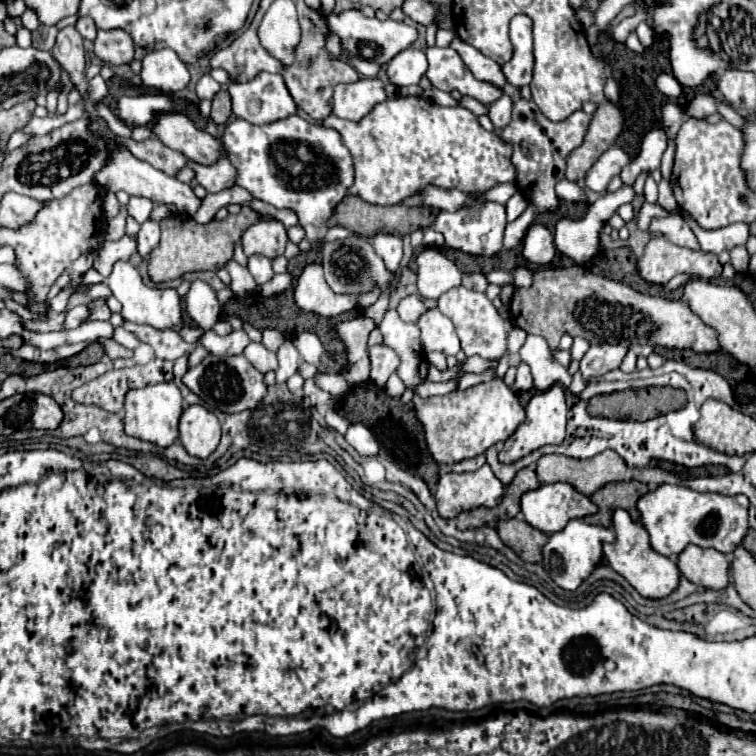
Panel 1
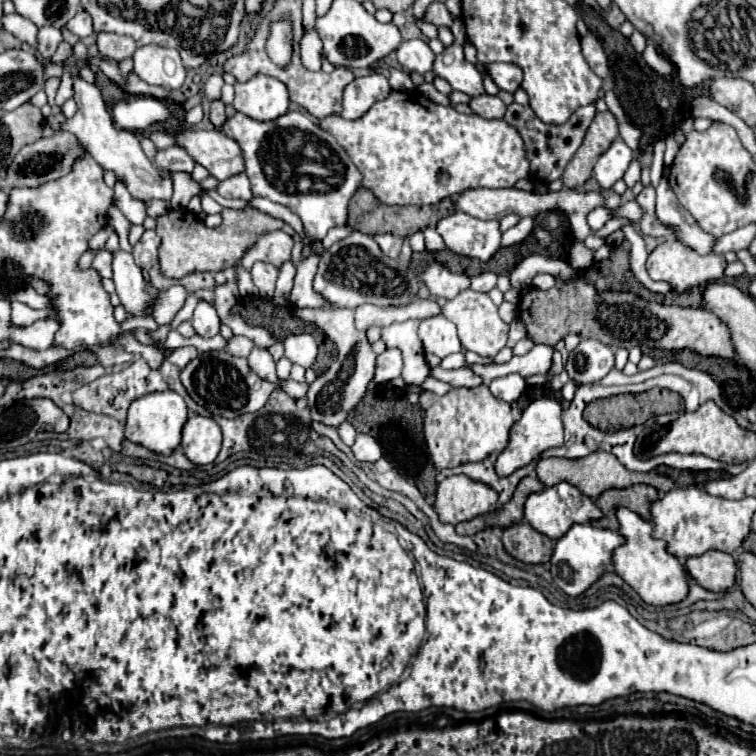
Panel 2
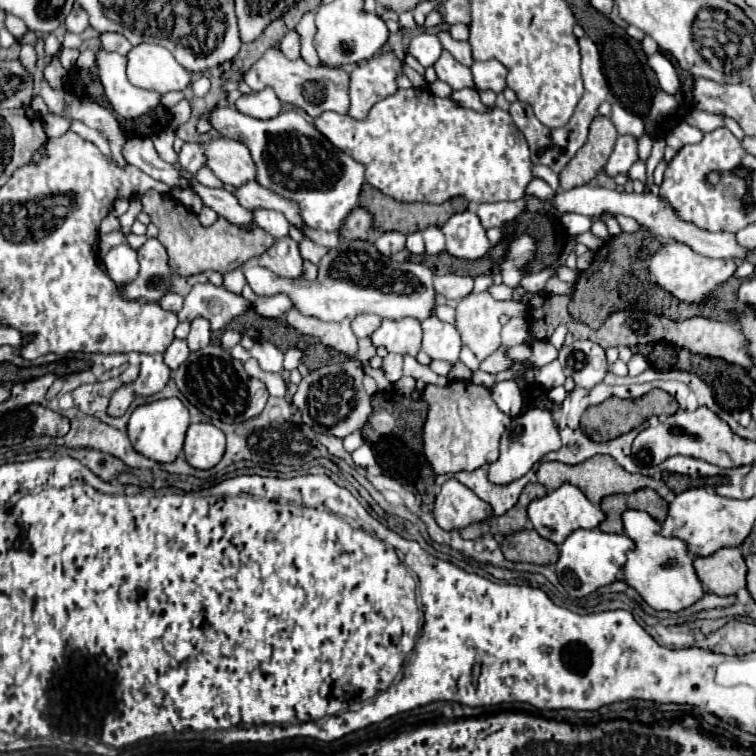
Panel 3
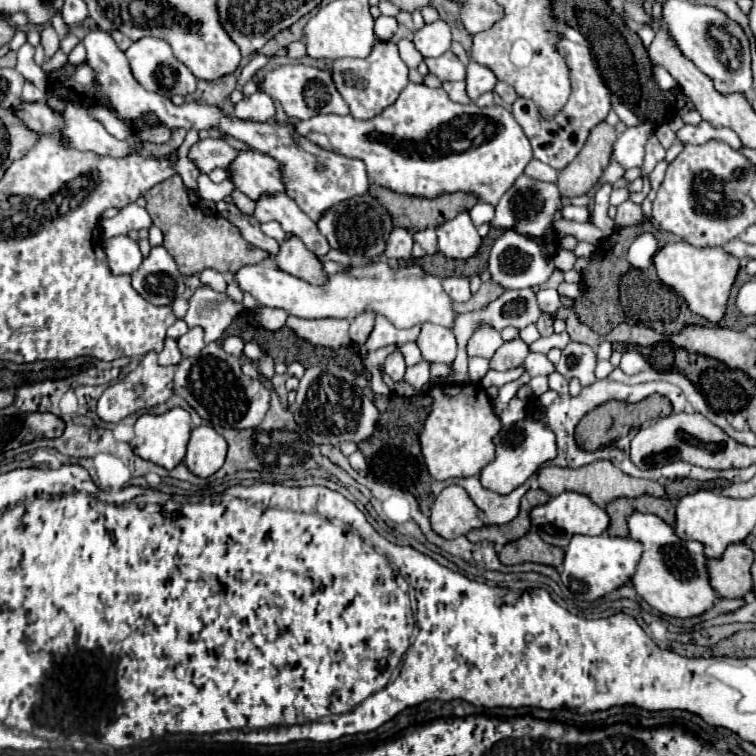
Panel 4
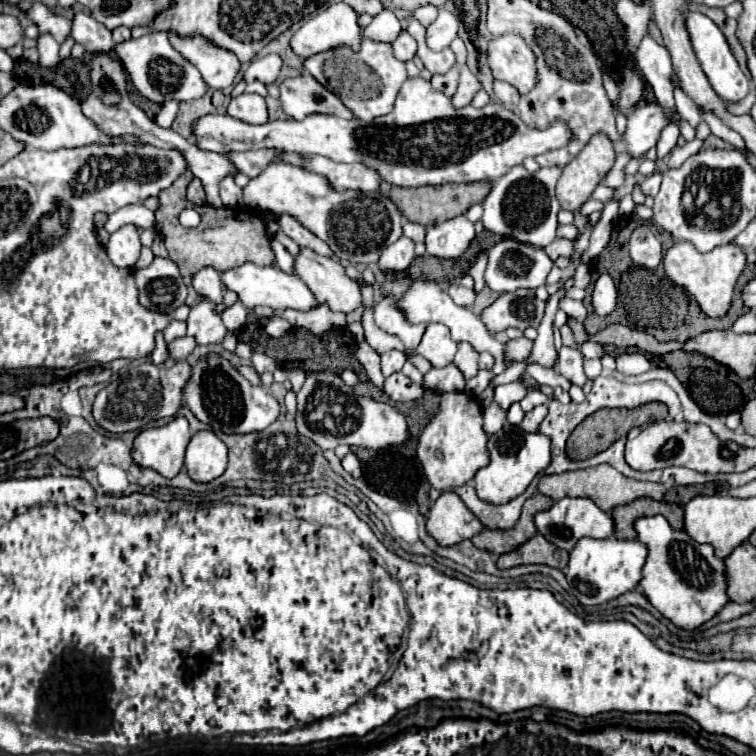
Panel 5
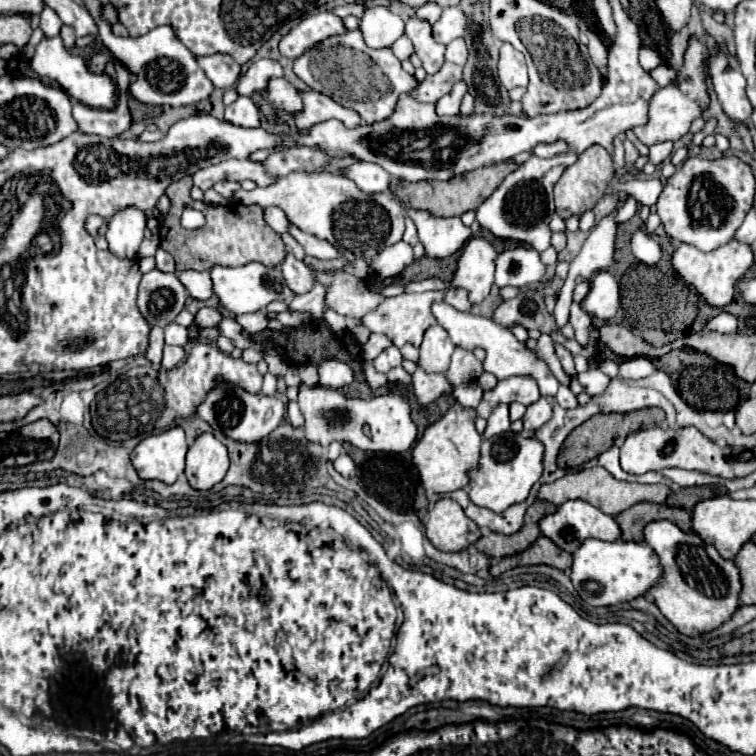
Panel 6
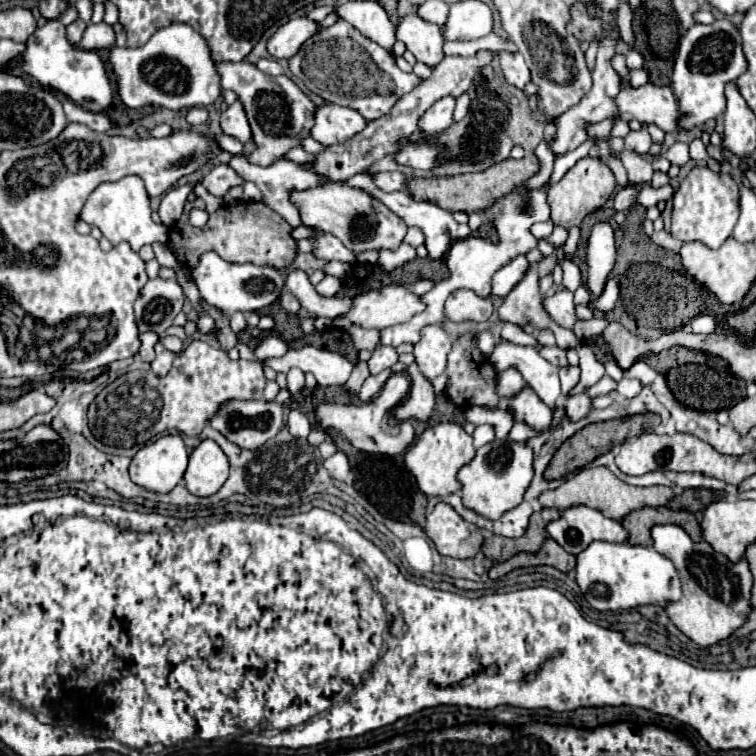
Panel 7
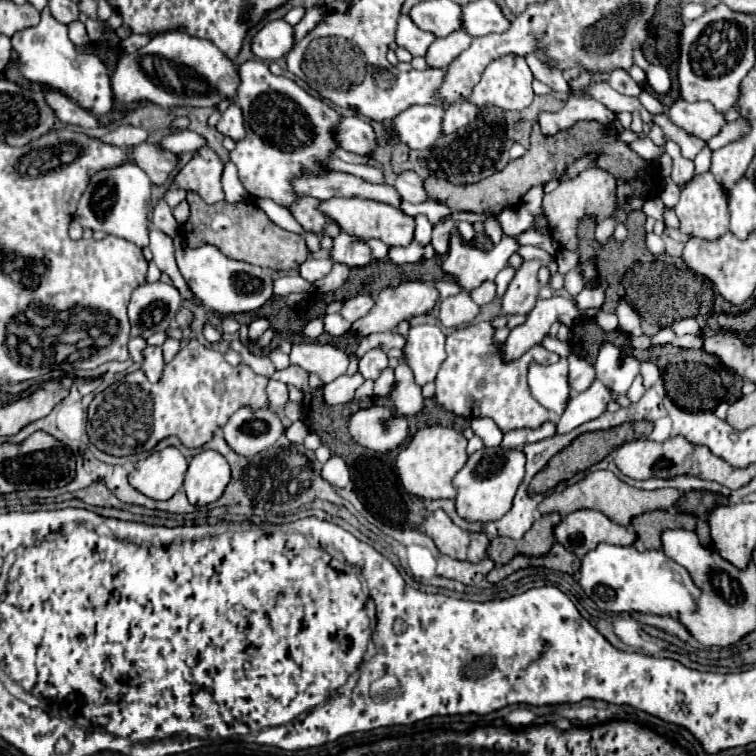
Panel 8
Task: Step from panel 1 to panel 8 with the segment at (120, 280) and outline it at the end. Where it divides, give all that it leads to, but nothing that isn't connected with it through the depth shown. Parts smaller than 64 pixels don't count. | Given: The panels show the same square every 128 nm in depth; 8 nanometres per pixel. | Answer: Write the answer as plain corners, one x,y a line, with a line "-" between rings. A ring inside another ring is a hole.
124,164
114,170
100,170
92,176
86,192
82,194
76,218
84,228
104,230
110,236
130,240
136,246
144,248
149,245
150,188
150,178
146,172
142,172
142,168
134,164

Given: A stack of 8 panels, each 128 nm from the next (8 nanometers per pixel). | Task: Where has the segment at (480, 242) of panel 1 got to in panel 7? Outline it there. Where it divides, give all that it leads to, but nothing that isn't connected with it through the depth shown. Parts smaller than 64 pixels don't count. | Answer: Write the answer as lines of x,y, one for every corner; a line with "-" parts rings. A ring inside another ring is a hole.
356,174
356,176
352,176
350,180
346,180
350,186
356,186
356,188
362,188
362,190
366,190
368,194
372,194
374,198
378,198
378,200
382,200
394,214
398,214
408,226
418,226
422,232
424,232
424,236
426,236
426,248
428,248
428,256
430,258
442,258
448,250
450,250
450,244
454,244
456,240
462,240
462,238
468,238
470,236
470,228
468,228
468,224
458,224
454,218
452,218
452,214
450,212
446,212
446,210
442,210
442,208
438,208
436,204
430,204
430,202
416,202
408,192
390,192
390,194
386,194
386,192
382,192
382,190
378,190
374,184
372,184
372,180
370,180
370,176
368,174

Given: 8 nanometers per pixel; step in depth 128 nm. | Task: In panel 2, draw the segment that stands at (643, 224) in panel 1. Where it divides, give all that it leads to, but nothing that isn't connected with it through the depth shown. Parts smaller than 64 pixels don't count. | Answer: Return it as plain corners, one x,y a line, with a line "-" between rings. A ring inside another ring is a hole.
636,200
634,202
628,202
626,206
620,206
616,210
616,216
626,216
626,220
630,220
634,224
638,224
642,220
642,214
644,214
644,210
640,208
640,204

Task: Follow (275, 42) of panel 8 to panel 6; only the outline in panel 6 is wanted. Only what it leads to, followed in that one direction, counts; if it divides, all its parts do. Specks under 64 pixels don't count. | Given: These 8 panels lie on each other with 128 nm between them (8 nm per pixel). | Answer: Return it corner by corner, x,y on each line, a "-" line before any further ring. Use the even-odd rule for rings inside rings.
315,10
306,14
304,18
294,26
280,42
280,52
286,58
298,58
302,56
302,52
310,50
314,44
330,38
330,36
338,36
346,32
344,28
344,20
332,10

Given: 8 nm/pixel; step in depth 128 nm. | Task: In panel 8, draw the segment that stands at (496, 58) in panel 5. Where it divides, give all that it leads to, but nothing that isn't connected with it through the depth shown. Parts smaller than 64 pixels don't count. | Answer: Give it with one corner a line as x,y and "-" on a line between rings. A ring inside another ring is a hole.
502,56
490,62
468,102
476,106
498,106
502,110
522,110
532,104
532,72
522,56

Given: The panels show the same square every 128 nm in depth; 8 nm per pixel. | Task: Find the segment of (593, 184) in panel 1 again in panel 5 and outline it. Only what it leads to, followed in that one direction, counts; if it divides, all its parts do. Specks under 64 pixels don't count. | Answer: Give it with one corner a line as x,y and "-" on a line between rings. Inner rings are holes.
656,102
636,108
628,116
626,132
622,136
624,150
632,158
642,158
652,146
656,146
660,132
668,122
670,120
664,116
662,108

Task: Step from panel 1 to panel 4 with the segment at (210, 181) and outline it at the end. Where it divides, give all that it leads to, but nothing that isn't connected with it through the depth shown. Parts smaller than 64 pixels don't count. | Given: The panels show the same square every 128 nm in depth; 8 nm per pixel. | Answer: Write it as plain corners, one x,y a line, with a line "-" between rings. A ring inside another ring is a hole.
278,192
278,196
260,196
256,200
254,218
260,224
270,220
280,222
284,232
298,236
316,256
322,256
330,250
328,240
320,234
318,226
298,208
298,204
294,204
294,200
282,192

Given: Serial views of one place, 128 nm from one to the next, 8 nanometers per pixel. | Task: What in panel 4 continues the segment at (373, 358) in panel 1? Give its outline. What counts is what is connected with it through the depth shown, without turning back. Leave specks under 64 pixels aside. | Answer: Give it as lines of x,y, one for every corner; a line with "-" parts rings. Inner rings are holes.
394,352
386,358
384,362
384,370
386,374
394,380
394,382
400,382
404,380
404,372
406,372
406,364
404,364
404,356
400,352

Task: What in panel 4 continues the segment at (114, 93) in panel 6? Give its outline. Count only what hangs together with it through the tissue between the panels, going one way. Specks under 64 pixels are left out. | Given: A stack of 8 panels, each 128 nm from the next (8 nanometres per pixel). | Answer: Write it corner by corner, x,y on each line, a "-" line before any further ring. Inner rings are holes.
46,26
42,30
42,46
44,46
44,52
46,52
46,58
52,58
54,52
60,48
60,40
58,40
58,34
52,26

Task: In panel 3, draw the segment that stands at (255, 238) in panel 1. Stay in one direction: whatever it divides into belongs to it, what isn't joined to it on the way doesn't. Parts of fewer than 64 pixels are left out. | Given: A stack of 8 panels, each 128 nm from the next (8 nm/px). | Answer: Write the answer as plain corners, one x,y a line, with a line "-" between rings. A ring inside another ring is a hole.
290,236
278,238
262,256
256,258
256,262
264,268
272,268
272,272
278,276
298,278
302,274
300,250
-
238,266
236,270
224,274
224,284
222,284
222,286
224,286
228,292
240,294
242,288
244,288
244,284
246,284
246,278
244,278
244,268
242,268
242,266

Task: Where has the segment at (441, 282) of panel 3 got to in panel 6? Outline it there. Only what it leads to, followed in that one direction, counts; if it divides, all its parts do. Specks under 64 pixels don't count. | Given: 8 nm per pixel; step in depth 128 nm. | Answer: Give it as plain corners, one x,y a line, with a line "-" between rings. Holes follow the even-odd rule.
450,288
450,290
446,292
444,300
446,300
448,304
452,304
456,310
462,310
462,312
470,310
470,306
472,306
470,300
468,300
468,292
466,292
464,288

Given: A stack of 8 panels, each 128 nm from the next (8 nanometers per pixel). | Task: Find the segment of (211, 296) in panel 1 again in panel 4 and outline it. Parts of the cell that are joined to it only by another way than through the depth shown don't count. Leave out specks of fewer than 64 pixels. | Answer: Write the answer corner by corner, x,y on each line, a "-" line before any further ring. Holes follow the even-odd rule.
190,328
186,336
178,338
178,346
184,358
188,356
196,356
202,348
204,348
204,332
202,328

